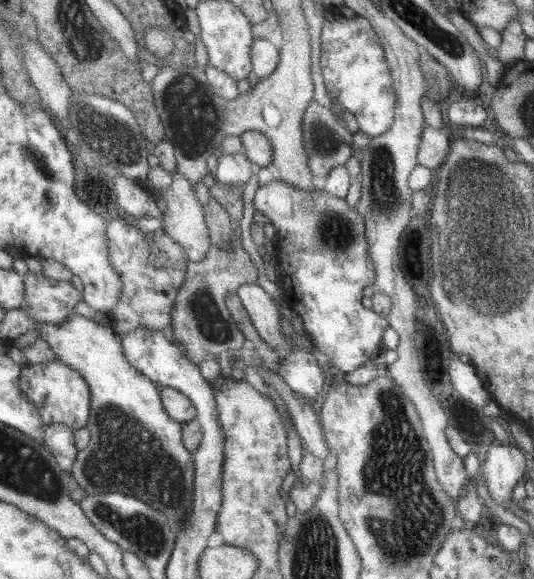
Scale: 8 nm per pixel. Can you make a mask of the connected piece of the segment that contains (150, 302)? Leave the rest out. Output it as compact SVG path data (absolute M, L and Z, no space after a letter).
M116 216L116 218L112 218L108 222L110 262L124 283L121 301L109 312L111 316L108 319L110 319L112 328L115 328L124 340L130 337L129 332L143 327L161 330L167 338L177 343L175 331L173 331L173 308L178 298L177 288L184 286L191 261L187 250L165 233L165 238L160 236L163 244L159 248L165 250L169 262L165 262L162 266L157 266L155 258L151 258L151 256L153 256L153 250L157 247L158 237L157 234L149 235L142 232L137 224L131 224L131 222L127 222L121 217Z

